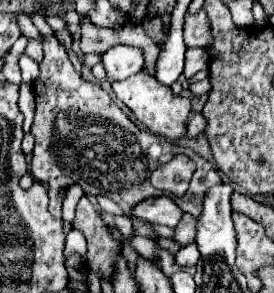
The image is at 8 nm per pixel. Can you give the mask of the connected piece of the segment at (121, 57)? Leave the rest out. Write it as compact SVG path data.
M116 45L102 55L102 61L108 73L108 81L126 79L144 69L144 51L140 47Z

